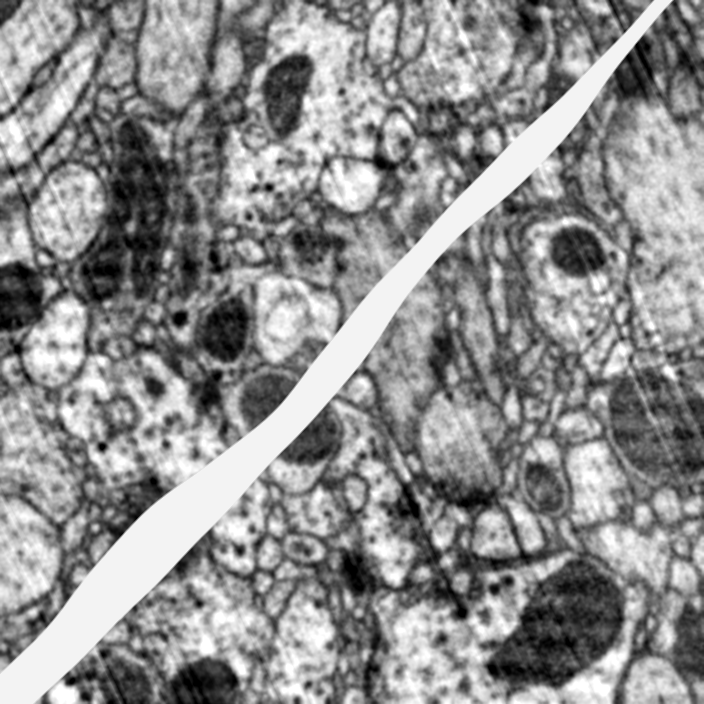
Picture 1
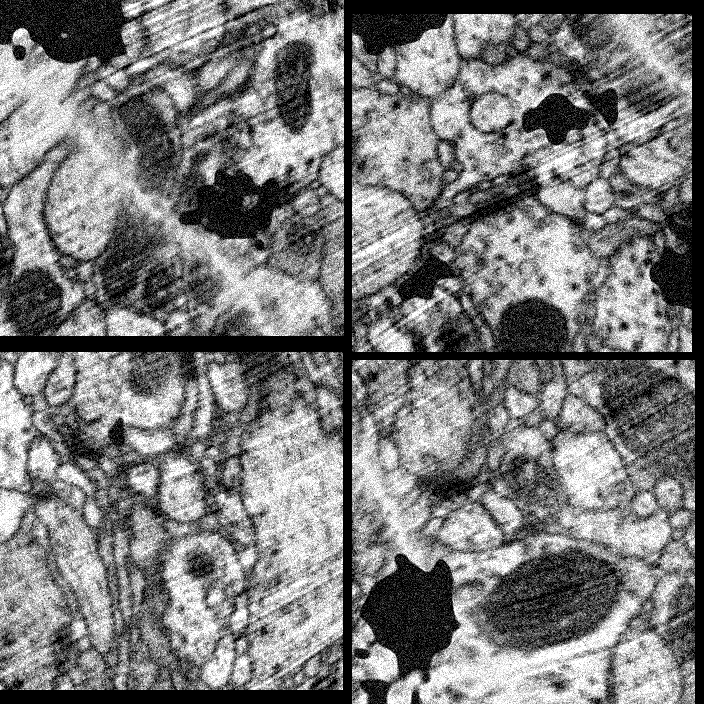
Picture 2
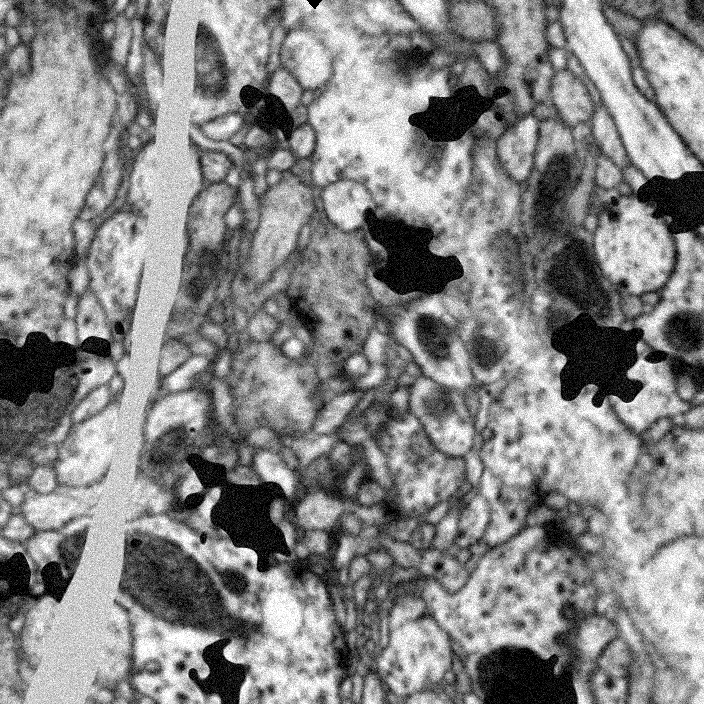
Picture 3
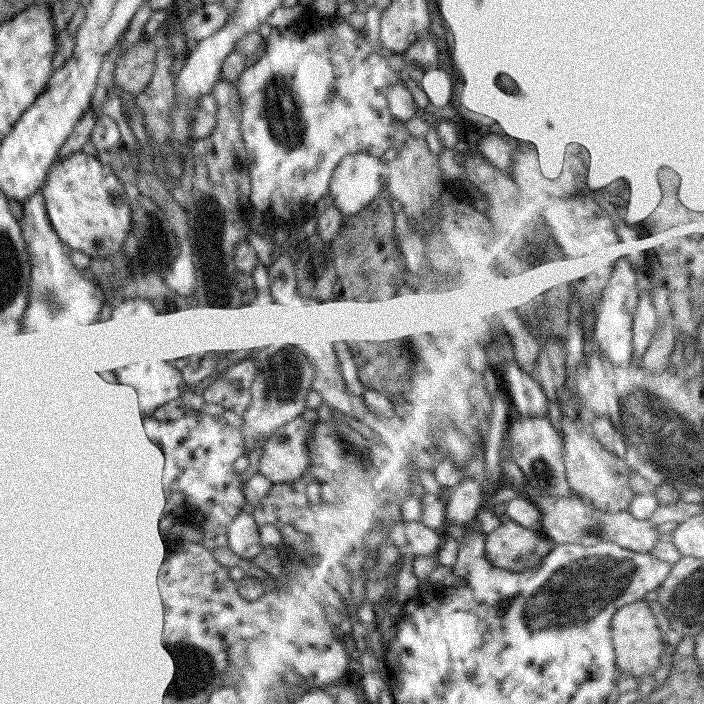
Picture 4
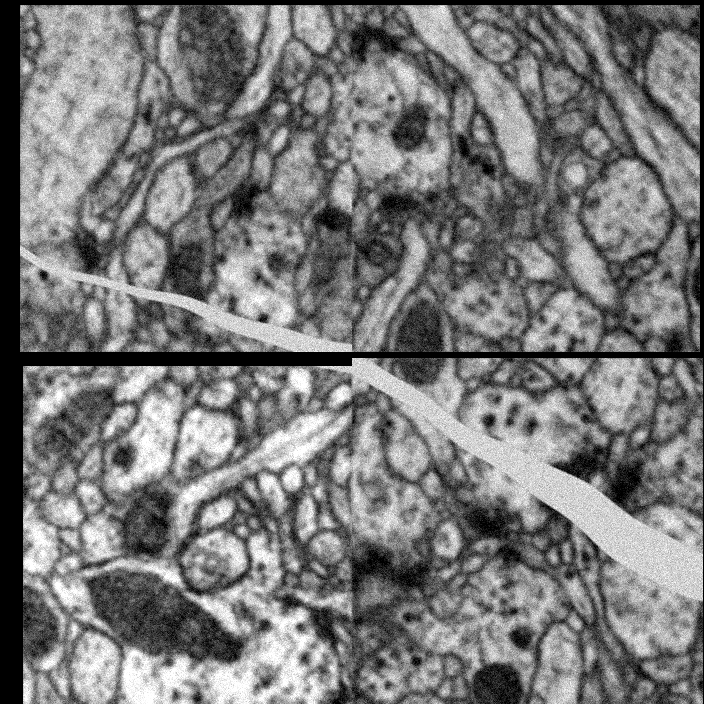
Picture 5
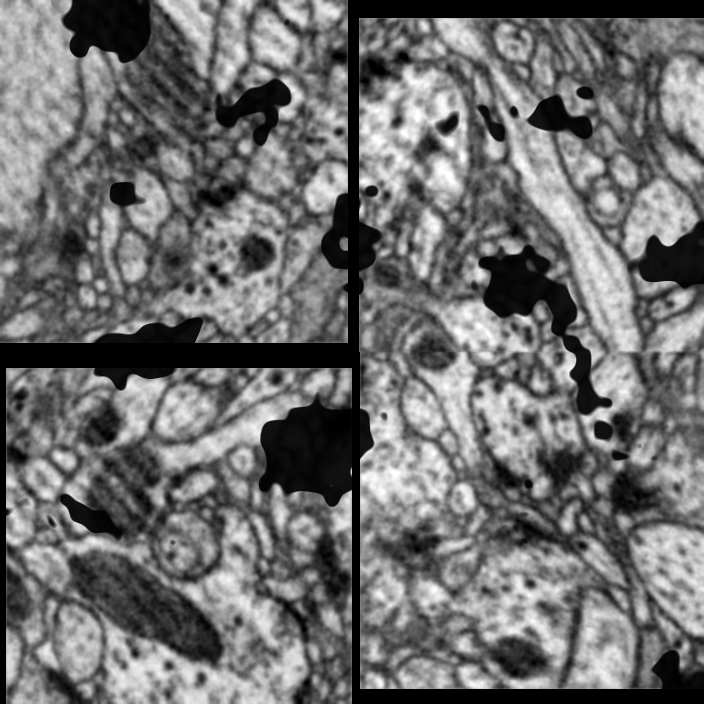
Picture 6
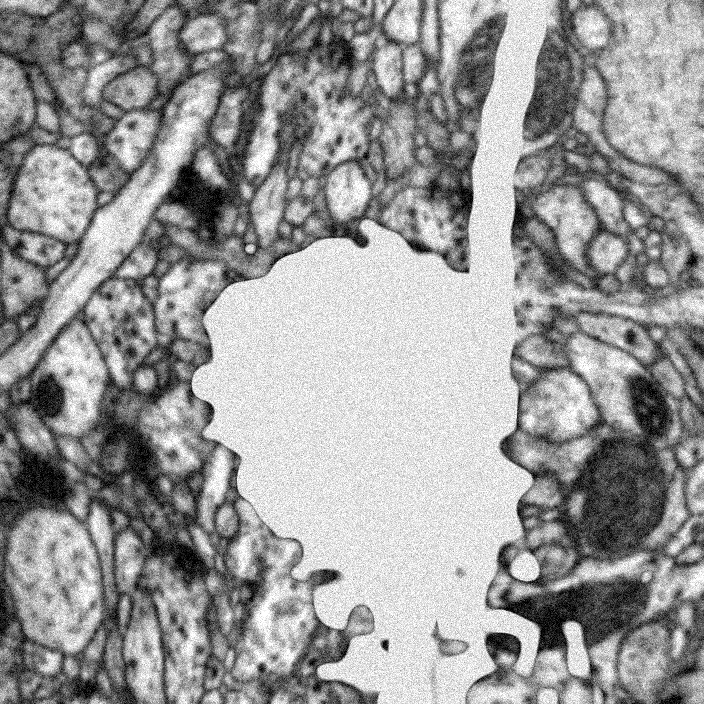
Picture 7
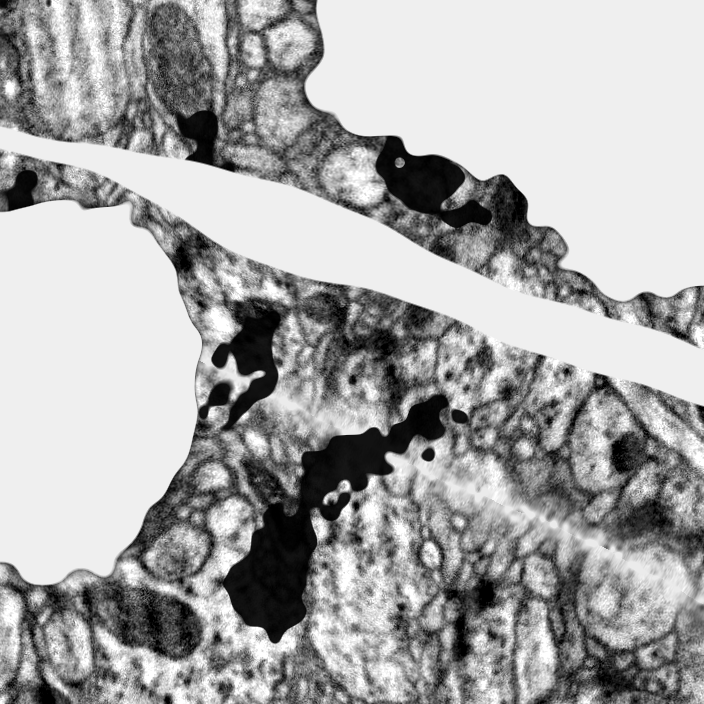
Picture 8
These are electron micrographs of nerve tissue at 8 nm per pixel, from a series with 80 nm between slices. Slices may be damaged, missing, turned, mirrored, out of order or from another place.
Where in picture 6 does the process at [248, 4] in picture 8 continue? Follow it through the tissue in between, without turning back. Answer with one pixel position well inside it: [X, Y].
[274, 45]

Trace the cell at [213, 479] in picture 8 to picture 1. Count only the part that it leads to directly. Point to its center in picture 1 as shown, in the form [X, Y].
[528, 530]

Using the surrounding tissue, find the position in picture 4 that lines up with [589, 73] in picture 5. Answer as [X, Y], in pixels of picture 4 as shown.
[107, 63]

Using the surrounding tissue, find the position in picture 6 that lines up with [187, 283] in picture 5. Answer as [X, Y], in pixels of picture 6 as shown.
[174, 276]

